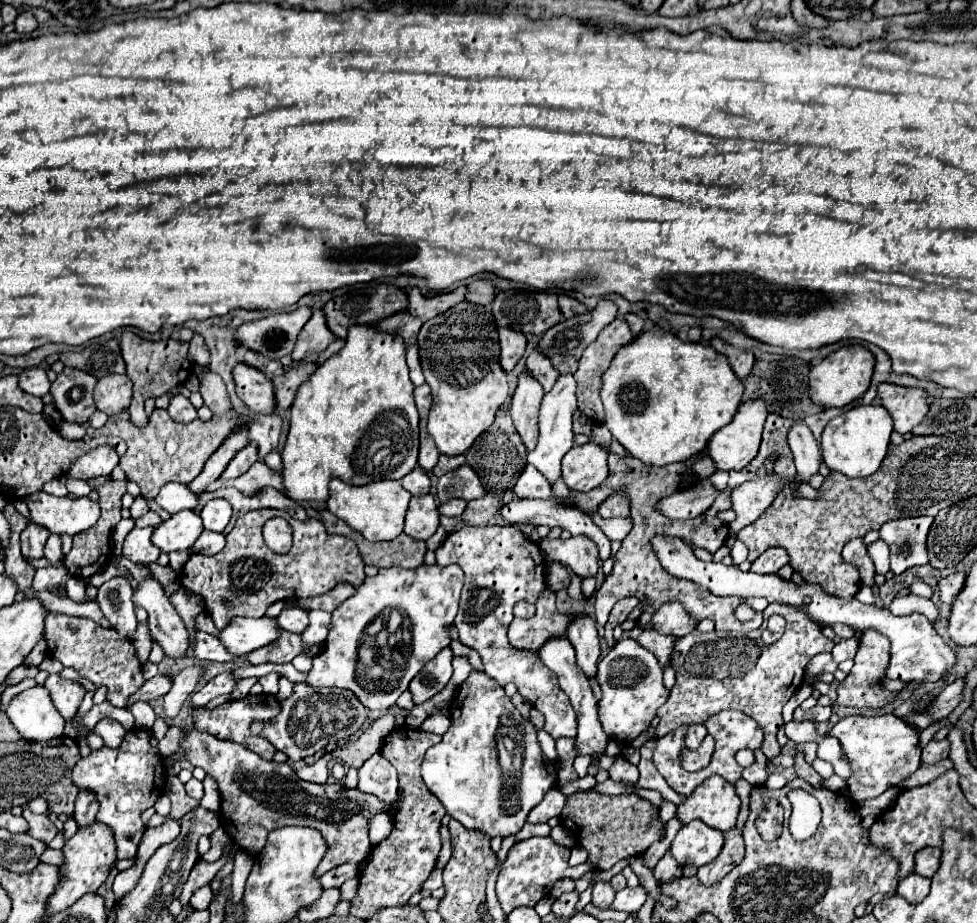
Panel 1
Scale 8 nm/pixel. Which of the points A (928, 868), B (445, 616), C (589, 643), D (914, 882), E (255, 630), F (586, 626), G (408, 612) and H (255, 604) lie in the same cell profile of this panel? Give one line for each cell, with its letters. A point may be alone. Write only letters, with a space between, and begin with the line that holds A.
A
B G
C F
D
E
H

